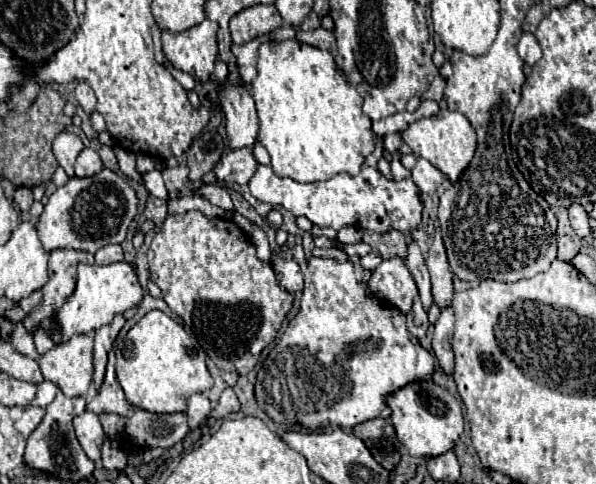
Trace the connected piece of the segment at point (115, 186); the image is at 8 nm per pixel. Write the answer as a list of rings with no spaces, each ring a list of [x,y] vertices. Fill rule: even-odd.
[[[104,168],[90,178],[70,178],[68,184],[60,186],[44,206],[38,222],[38,236],[44,248],[74,248],[94,254],[108,244],[122,244],[128,226],[138,214],[138,196],[128,180],[114,170]]]

